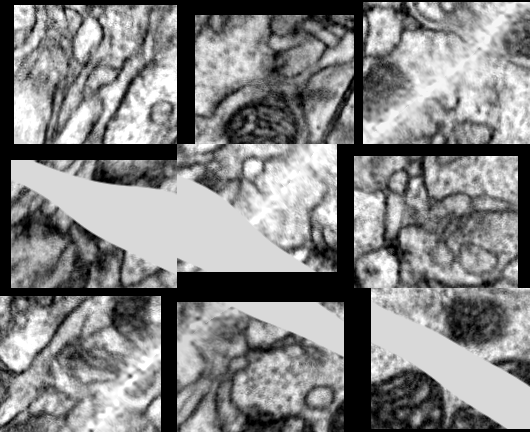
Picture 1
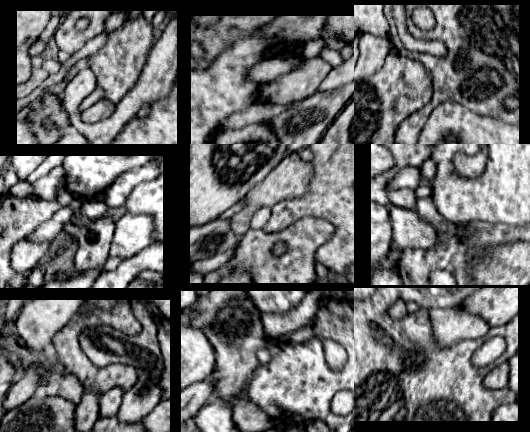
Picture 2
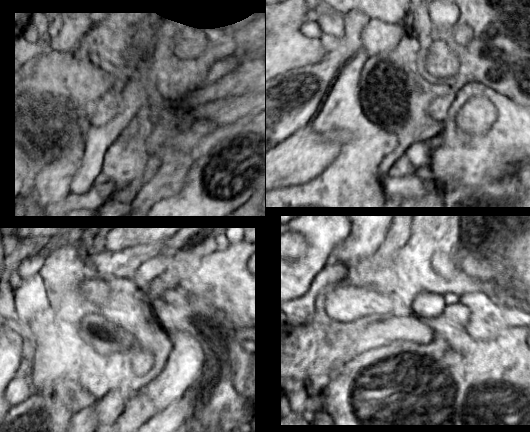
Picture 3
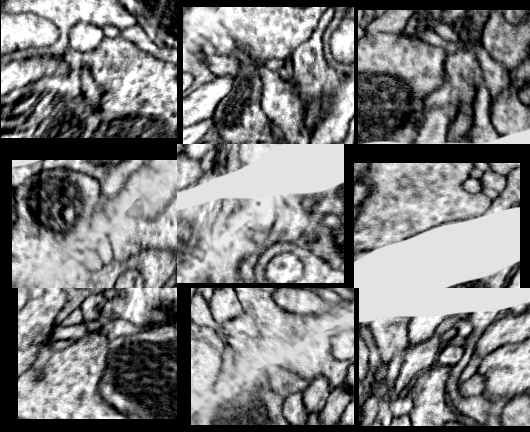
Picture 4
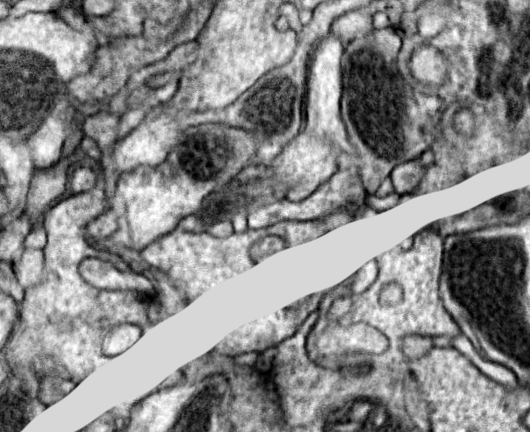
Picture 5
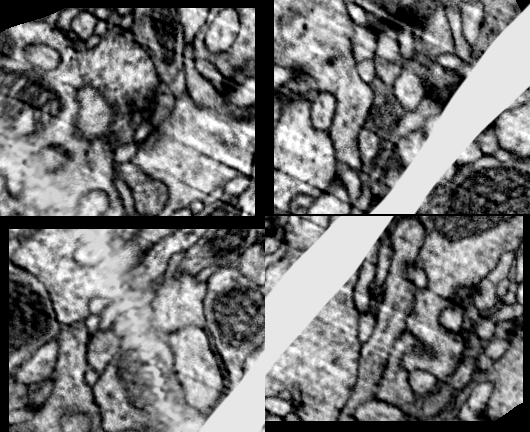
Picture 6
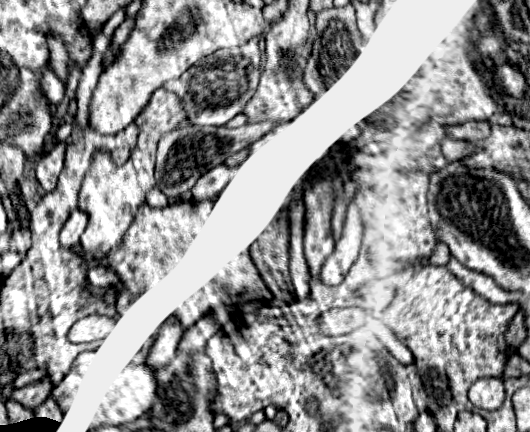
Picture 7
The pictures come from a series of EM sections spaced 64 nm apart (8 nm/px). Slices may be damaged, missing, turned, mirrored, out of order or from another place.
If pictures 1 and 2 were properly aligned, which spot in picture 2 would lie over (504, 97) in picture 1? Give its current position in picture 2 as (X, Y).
(463, 140)

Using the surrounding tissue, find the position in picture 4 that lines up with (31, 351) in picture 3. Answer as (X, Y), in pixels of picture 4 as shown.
(234, 354)

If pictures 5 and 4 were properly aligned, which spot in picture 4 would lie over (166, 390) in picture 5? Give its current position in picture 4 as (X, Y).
(198, 91)

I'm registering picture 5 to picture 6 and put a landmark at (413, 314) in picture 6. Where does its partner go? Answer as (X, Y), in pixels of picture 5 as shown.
(129, 33)

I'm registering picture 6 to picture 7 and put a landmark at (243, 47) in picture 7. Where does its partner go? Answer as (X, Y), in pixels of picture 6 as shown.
(243, 352)

